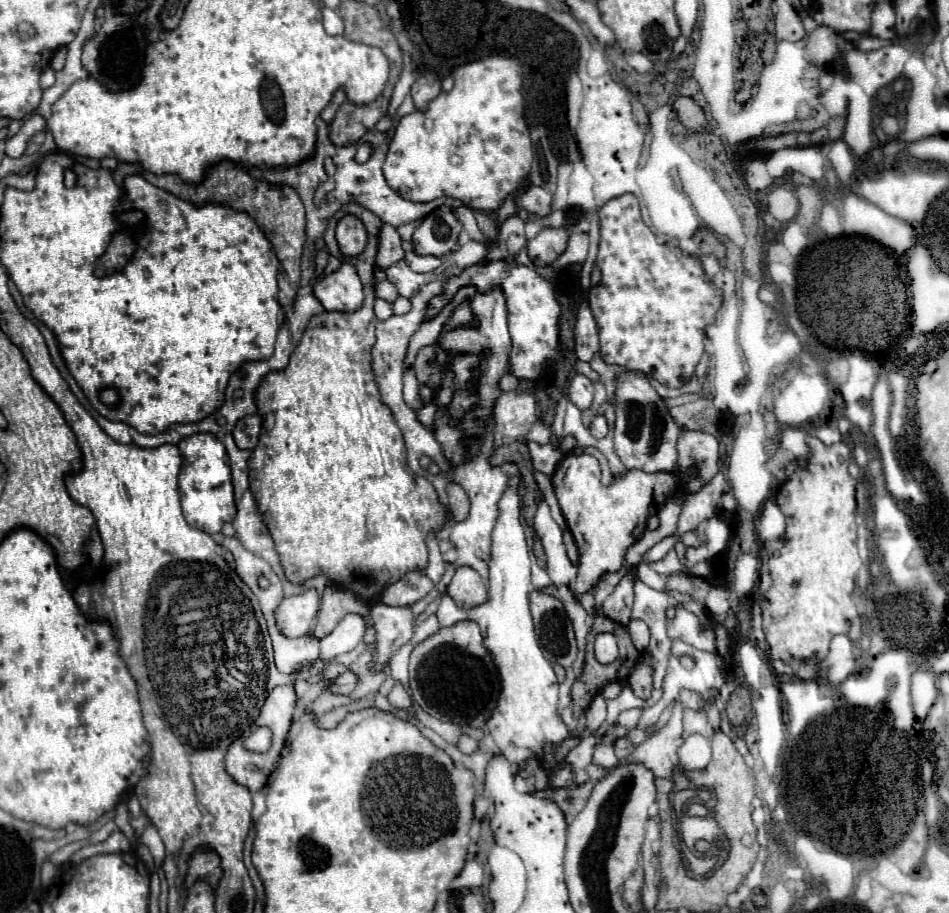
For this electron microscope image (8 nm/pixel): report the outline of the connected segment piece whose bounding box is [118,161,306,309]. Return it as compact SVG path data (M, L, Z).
M224 161L216 167L212 167L204 181L198 185L190 185L184 183L180 177L176 175L154 175L148 173L144 169L140 169L138 165L126 165L120 163L118 165L120 171L124 171L126 175L130 173L138 173L144 179L148 179L152 185L170 191L172 195L196 203L196 207L212 203L212 205L228 205L234 211L244 211L248 213L264 231L264 235L268 237L268 241L272 243L276 257L280 261L280 275L278 275L278 301L282 305L282 309L290 309L294 305L296 299L296 291L300 287L300 257L302 257L302 249L306 243L306 213L304 213L304 203L302 199L296 195L296 191L292 191L292 187L288 185L270 185L270 183L262 183L262 181L254 181L244 169L236 167L230 161Z

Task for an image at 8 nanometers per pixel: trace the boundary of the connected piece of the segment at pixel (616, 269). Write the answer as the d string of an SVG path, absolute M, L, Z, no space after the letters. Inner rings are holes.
M632 193L628 195L622 195L620 199L612 199L608 201L600 211L600 247L598 247L598 257L596 257L596 265L600 267L602 271L602 281L598 287L590 289L590 307L592 307L592 313L596 317L596 323L598 323L598 333L600 333L600 355L608 361L608 363L614 363L614 365L620 365L620 367L628 367L628 369L636 369L636 371L644 371L648 377L660 381L662 385L668 385L668 387L682 387L692 375L694 375L694 369L704 353L702 349L702 341L704 341L704 329L714 321L716 317L716 311L720 309L722 305L722 293L708 281L704 281L704 269L702 269L702 263L696 259L696 257L690 257L690 255L682 255L682 251L678 247L670 247L670 245L660 245L656 241L656 235L644 225L638 209L636 209L636 197Z

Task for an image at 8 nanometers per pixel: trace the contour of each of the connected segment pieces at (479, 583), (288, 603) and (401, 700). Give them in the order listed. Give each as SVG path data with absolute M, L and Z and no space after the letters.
M456 567L456 573L448 585L448 595L460 607L474 607L484 603L488 587L486 581L472 567Z
M308 589L306 593L300 593L296 597L284 599L280 607L276 609L276 619L280 623L280 629L288 637L304 637L314 631L316 625L316 613L318 613L318 593L314 589Z
M400 683L394 684L390 695L388 695L388 701L396 709L408 709L412 705L411 696L404 691L404 687Z

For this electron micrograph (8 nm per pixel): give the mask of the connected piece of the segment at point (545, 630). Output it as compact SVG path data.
M532 591L530 609L536 637L542 645L542 651L548 655L546 659L560 663L562 667L570 667L576 659L576 639L572 621L564 611L562 601L544 591Z

